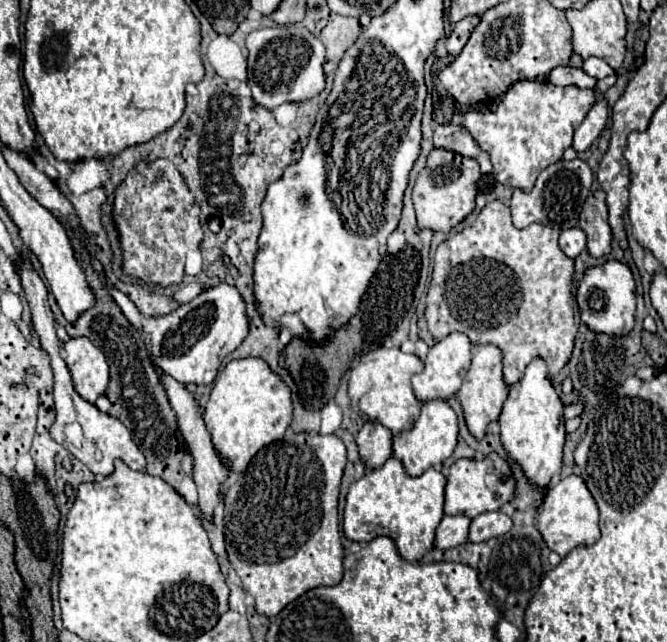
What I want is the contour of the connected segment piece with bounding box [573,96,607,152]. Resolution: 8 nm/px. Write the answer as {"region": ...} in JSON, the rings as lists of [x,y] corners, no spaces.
{"region":[[[599,96],[597,102],[593,104],[593,108],[589,110],[587,118],[579,124],[579,128],[575,130],[575,138],[573,138],[573,148],[577,152],[587,150],[601,134],[601,130],[605,129],[607,122],[607,102]]]}

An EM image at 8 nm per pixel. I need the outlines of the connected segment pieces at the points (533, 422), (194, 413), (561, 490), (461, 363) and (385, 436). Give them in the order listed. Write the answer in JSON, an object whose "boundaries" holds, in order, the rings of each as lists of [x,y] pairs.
{"boundaries":[[[[535,358],[527,366],[521,382],[509,386],[509,396],[503,404],[499,426],[505,452],[521,466],[529,484],[547,490],[553,476],[561,472],[565,426],[563,426],[563,402],[555,392],[551,380],[547,378],[547,364],[541,358]]],[[[161,376],[161,382],[163,382],[163,388],[167,392],[167,398],[177,414],[177,422],[179,422],[179,432],[183,436],[183,440],[187,442],[191,454],[193,454],[193,460],[195,460],[195,468],[193,468],[193,476],[195,476],[195,484],[197,484],[197,492],[199,492],[199,506],[203,510],[203,514],[207,518],[213,518],[213,510],[219,502],[219,484],[227,478],[227,474],[231,472],[229,466],[219,458],[219,454],[215,452],[213,444],[211,444],[211,434],[207,432],[205,428],[205,422],[203,422],[203,416],[199,414],[199,404],[197,400],[193,398],[193,394],[183,386],[179,384],[177,380],[173,380],[171,376]]],[[[567,476],[559,480],[553,488],[545,492],[545,500],[539,506],[537,512],[537,528],[545,540],[545,544],[557,552],[561,558],[565,558],[573,548],[577,546],[591,546],[599,540],[599,510],[595,506],[595,500],[591,498],[591,492],[587,490],[581,476]]],[[[453,332],[449,334],[447,338],[443,338],[439,344],[435,344],[427,358],[425,358],[425,368],[419,376],[413,376],[411,378],[411,384],[413,384],[413,392],[415,396],[421,400],[421,402],[427,402],[427,400],[449,400],[451,396],[455,396],[461,388],[461,382],[463,382],[463,376],[467,374],[469,370],[469,362],[471,362],[471,342],[465,334],[459,334],[459,332]]],[[[377,422],[363,424],[363,428],[357,434],[357,446],[359,446],[359,456],[365,470],[375,470],[381,464],[385,464],[385,460],[393,454],[391,440],[393,436],[385,426]]]]}

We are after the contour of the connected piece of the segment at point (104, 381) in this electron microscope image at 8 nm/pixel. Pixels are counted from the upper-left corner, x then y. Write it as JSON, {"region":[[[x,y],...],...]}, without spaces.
{"region":[[[71,338],[63,344],[63,358],[81,398],[95,402],[109,384],[109,366],[103,352],[89,338]]]}

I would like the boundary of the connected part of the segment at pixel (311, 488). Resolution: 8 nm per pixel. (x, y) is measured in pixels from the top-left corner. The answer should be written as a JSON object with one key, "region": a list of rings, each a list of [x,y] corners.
{"region":[[[295,434],[261,448],[239,480],[225,496],[225,550],[243,582],[243,590],[255,598],[255,610],[273,618],[297,596],[317,586],[333,586],[343,578],[343,546],[337,518],[337,498],[345,470],[345,444],[335,436]]]}

